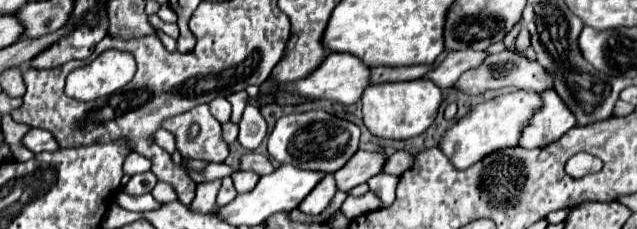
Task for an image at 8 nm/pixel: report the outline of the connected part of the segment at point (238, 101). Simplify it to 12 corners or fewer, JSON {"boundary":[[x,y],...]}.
{"boundary":[[246,91],[232,93],[232,123],[240,123],[246,107]]}

